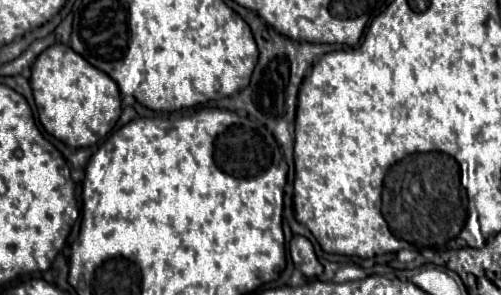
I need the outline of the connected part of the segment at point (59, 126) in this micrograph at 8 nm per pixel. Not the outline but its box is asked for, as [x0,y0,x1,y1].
[30,43,122,147]

